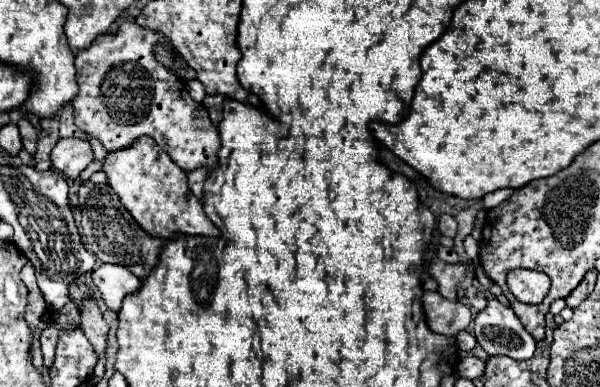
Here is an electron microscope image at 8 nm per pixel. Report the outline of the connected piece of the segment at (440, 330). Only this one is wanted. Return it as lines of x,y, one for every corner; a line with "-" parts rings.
424,292
422,294
422,306
424,306
428,328
436,334
456,336
472,320
470,308
466,304
450,302
436,292

